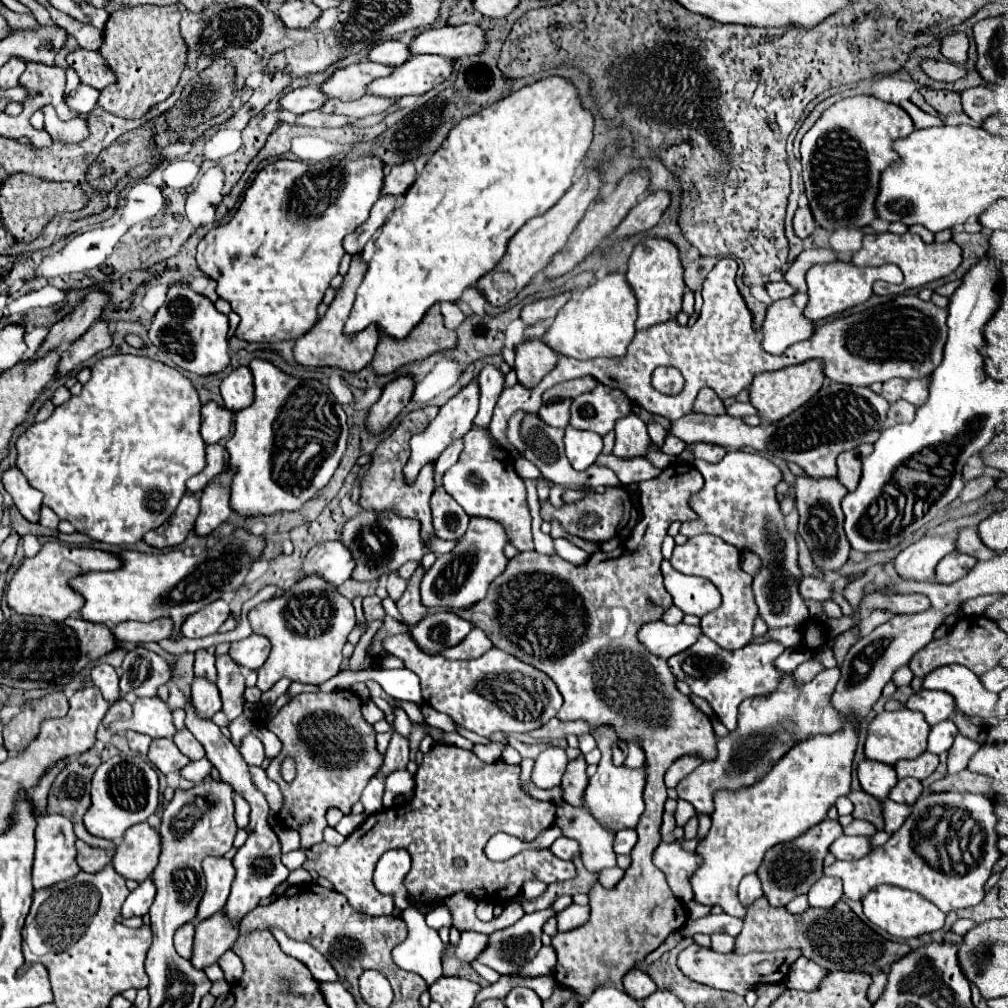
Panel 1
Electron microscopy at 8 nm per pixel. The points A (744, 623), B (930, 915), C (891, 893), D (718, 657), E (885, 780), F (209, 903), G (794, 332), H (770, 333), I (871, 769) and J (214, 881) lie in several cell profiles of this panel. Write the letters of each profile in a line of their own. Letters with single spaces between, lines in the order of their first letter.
A
B C
D
E I
F J
G H

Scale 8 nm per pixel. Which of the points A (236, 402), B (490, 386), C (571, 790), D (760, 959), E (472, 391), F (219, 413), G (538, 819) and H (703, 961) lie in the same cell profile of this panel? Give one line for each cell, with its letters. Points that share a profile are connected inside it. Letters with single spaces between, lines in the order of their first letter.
A
B
C
D H
E
F
G

